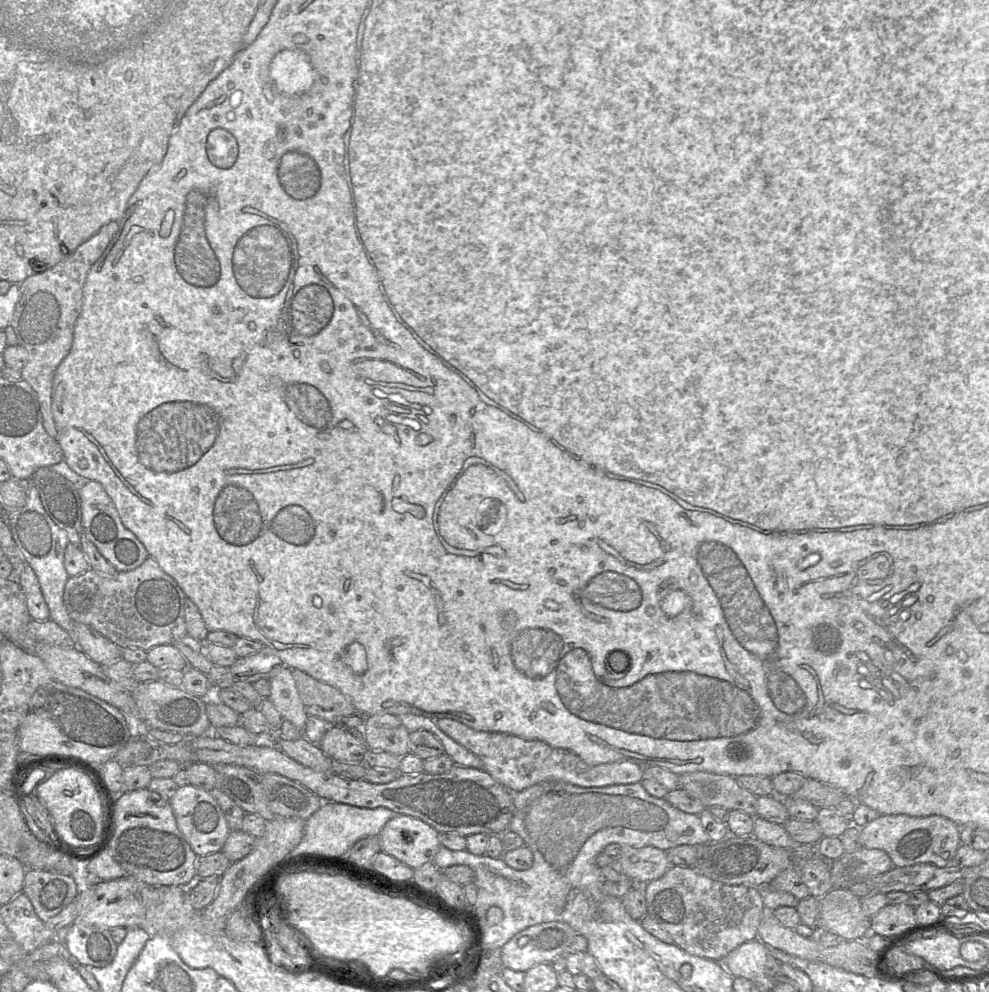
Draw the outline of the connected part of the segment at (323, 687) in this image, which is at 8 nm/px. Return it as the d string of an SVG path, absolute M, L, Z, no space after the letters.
M292 669L292 676L308 716L319 717L334 725L339 718L357 713L351 700L335 687L299 669Z

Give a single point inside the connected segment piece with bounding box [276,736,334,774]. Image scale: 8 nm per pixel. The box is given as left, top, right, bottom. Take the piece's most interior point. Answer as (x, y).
(303, 751)

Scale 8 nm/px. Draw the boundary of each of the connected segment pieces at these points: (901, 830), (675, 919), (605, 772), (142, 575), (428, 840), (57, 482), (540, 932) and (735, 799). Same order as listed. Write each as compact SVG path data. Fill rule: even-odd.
M906 814L879 815L860 828L860 844L868 849L881 849L888 854L896 867L929 863L946 867L961 844L960 827L952 820L941 815L924 817Z
M673 865L660 878L644 885L647 913L672 937L674 944L691 955L720 961L741 944L758 938L763 901L759 890L753 886L727 885L701 874L688 866Z
M449 718L439 719L437 725L450 738L475 754L482 761L483 769L511 793L546 781L560 781L580 787L603 787L638 783L644 777L643 768L630 761L590 766L575 753L540 740L523 739L501 732L477 731Z
M151 556L138 568L118 572L113 577L106 577L89 568L77 576L69 577L63 594L65 608L74 622L95 629L120 648L138 647L145 651L158 645L173 644L187 635L185 600L186 596L176 581Z
M402 814L391 818L377 836L382 852L412 869L434 862L441 846L437 830L418 818Z
M48 466L38 468L30 482L38 490L48 515L67 532L70 543L79 546L82 535L81 484L72 483Z
M564 922L528 927L501 948L502 965L514 971L526 972L538 964L550 963L570 952L570 944L577 934Z
M703 771L678 777L679 788L699 799L706 808L719 806L727 811L741 810L756 816L757 796L739 785L735 777Z

